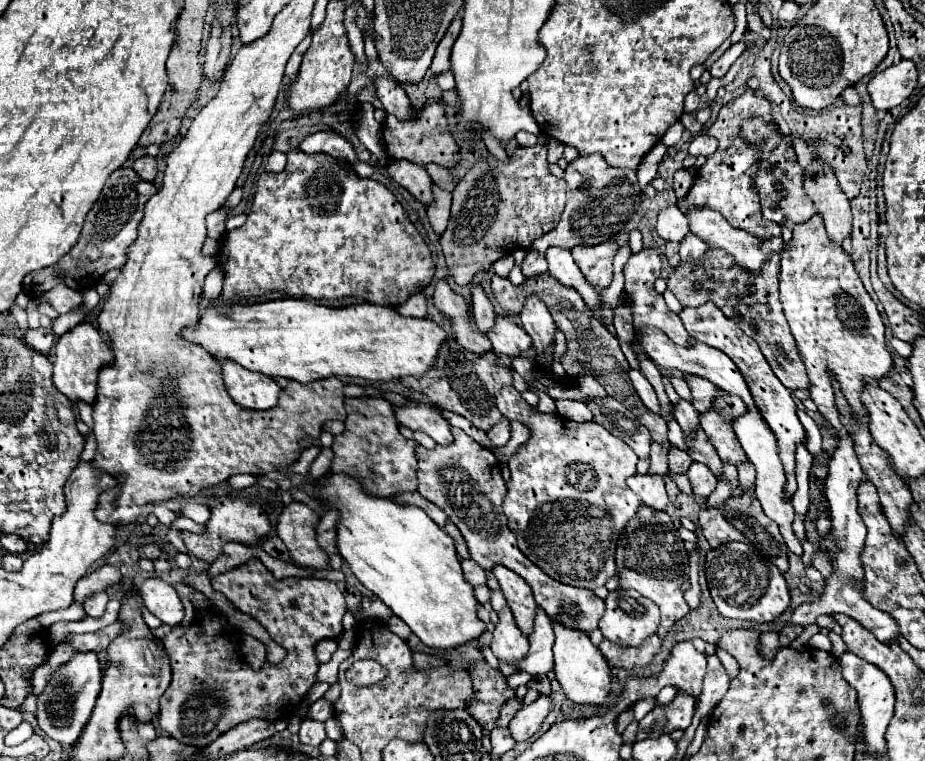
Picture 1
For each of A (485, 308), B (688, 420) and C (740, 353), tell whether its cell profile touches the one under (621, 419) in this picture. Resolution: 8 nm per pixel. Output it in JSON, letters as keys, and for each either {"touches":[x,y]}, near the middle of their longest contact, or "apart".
{"A":"apart","B":"apart","C":"apart"}

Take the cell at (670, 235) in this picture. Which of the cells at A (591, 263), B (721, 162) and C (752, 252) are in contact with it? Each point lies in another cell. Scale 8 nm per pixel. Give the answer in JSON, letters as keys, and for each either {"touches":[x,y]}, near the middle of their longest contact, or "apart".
{"A":"apart","B":{"touches":[680,208]},"C":{"touches":[687,221]}}

